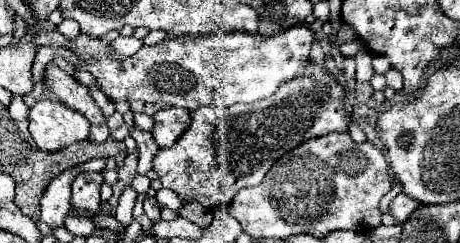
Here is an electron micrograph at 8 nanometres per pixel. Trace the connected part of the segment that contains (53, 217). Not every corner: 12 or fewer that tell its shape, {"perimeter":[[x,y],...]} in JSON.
{"perimeter":[[102,159],[70,167],[48,185],[40,217],[50,227],[64,225],[72,209],[72,181]]}

